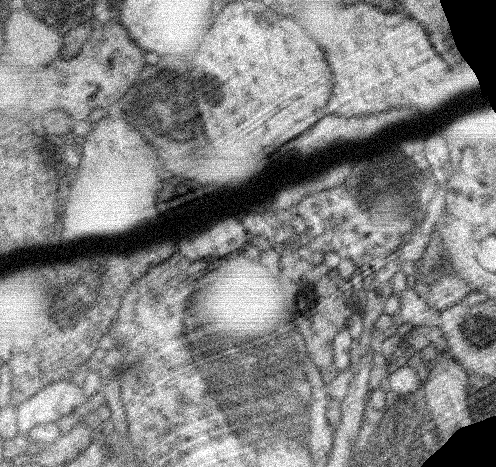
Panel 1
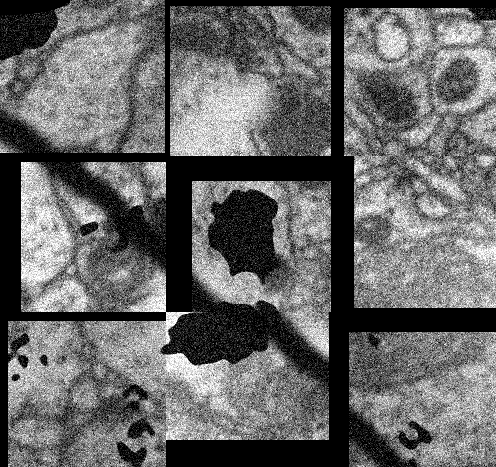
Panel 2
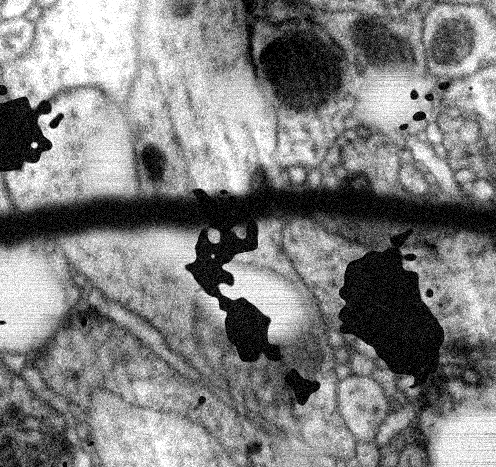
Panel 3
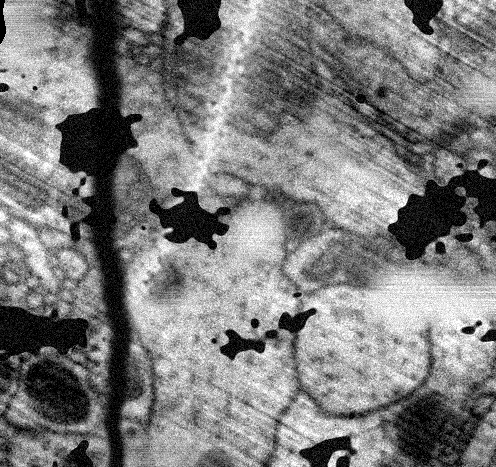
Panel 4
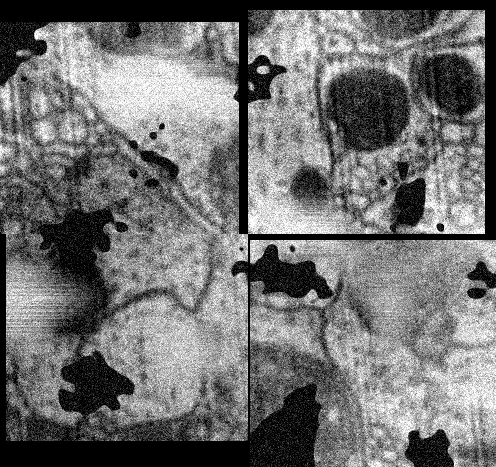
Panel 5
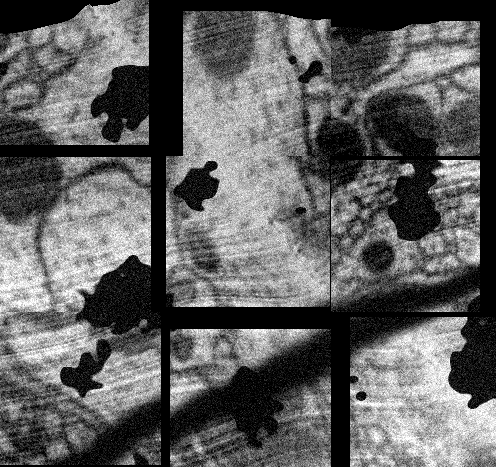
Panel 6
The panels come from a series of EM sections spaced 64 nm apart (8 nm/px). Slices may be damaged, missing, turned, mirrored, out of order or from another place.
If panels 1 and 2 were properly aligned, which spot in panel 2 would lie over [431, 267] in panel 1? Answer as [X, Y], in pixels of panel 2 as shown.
[385, 108]

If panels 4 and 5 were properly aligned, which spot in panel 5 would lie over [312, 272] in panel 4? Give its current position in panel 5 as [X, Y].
[199, 429]

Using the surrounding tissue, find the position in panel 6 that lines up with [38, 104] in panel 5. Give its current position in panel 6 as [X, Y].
[49, 420]

